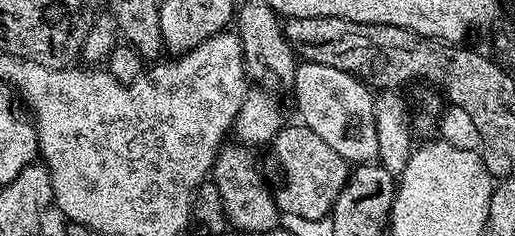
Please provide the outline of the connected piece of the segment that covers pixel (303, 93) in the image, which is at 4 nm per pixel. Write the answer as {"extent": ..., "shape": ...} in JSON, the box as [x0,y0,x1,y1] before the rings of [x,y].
{"extent":[295,61,378,164],"shape":[[[300,61],[295,68],[295,106],[299,109],[298,121],[308,126],[333,152],[337,152],[349,164],[374,162],[378,159],[377,127],[374,119],[375,94],[370,86],[362,79],[343,72],[338,68],[331,68],[326,64]]]}

